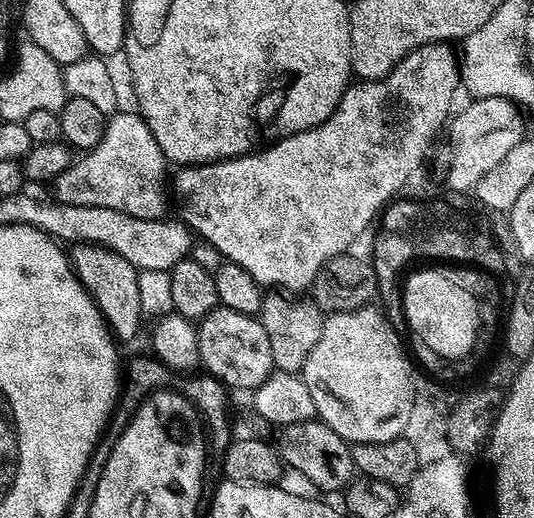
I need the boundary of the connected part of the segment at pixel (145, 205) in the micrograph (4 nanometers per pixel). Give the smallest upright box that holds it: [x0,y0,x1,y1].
[51,111,169,220]

